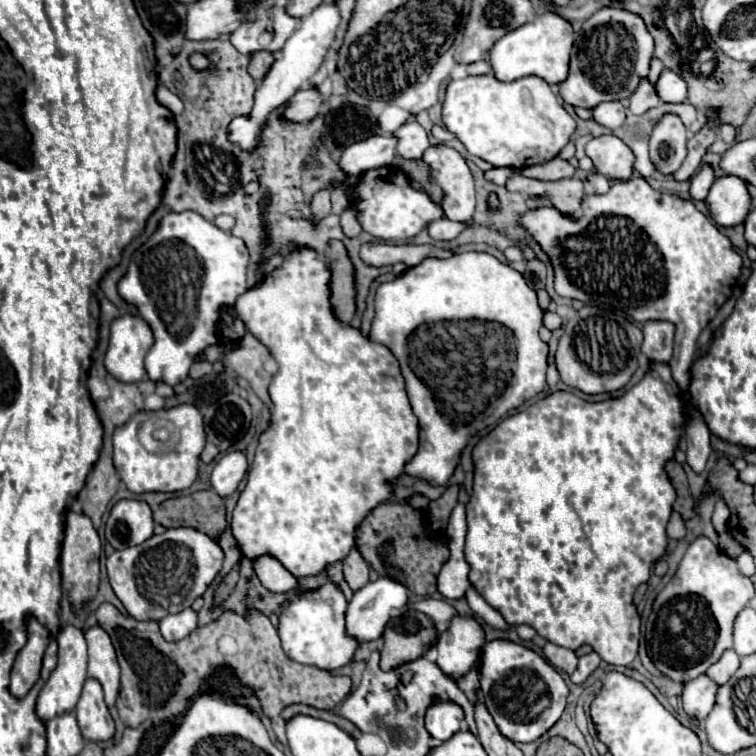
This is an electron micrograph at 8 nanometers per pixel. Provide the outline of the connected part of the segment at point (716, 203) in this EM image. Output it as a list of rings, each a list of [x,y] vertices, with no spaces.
[[[723,175],[715,179],[705,197],[705,205],[717,225],[733,227],[743,223],[751,207],[747,183],[733,175]]]

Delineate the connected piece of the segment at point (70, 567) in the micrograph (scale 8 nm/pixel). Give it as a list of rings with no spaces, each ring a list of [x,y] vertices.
[[[67,511],[65,517],[65,541],[63,541],[63,551],[61,551],[61,575],[63,581],[71,583],[69,599],[73,609],[81,609],[81,605],[89,599],[95,597],[97,585],[99,585],[99,555],[101,555],[101,541],[99,535],[91,523],[91,519],[85,513],[75,513]]]

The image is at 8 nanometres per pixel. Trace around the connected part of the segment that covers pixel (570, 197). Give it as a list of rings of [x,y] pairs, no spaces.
[[[515,175],[507,181],[507,191],[511,193],[527,193],[549,199],[563,213],[579,213],[581,201],[585,197],[583,183],[579,179],[561,179],[561,181],[539,181],[523,175]]]

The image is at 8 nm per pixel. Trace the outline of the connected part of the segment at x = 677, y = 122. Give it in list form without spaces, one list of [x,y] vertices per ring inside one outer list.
[[[665,113],[651,133],[649,153],[663,175],[673,175],[687,155],[687,127],[675,113]]]

